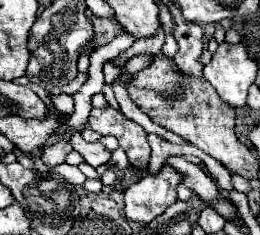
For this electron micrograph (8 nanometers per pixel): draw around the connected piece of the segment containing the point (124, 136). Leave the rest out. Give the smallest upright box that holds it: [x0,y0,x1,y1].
[89,107,149,169]

